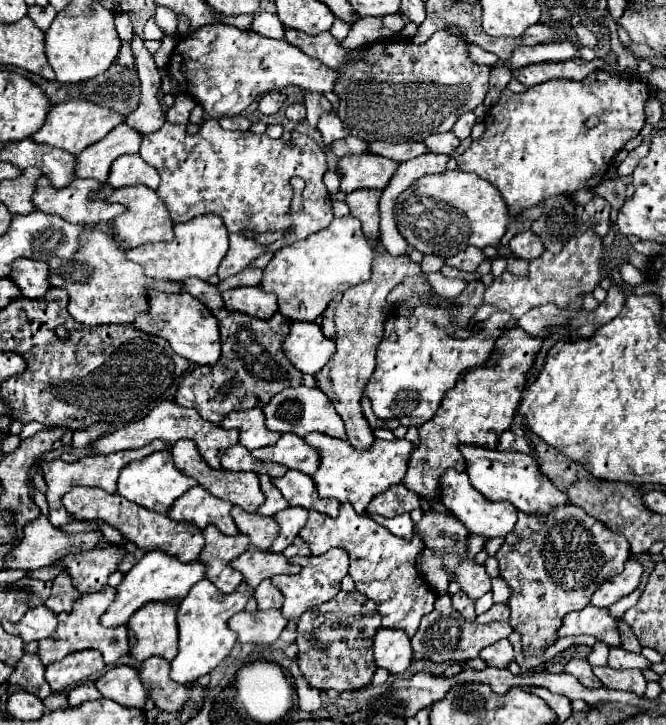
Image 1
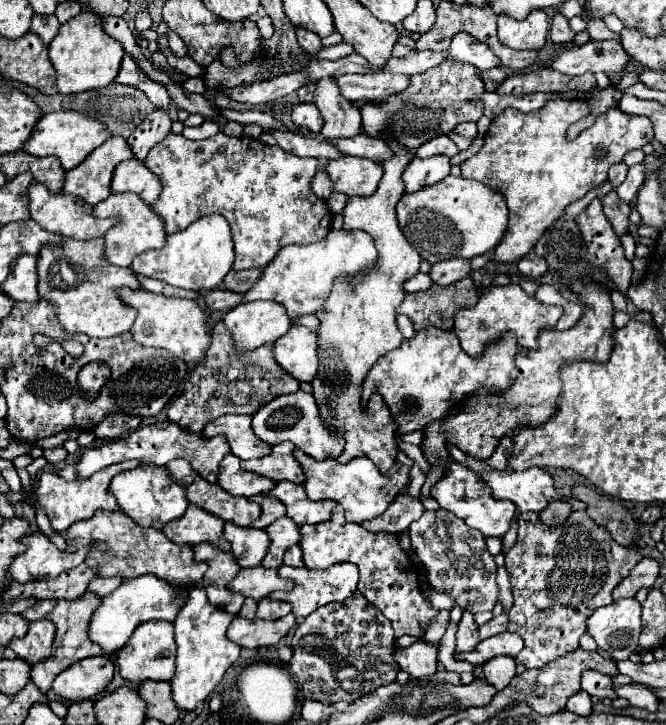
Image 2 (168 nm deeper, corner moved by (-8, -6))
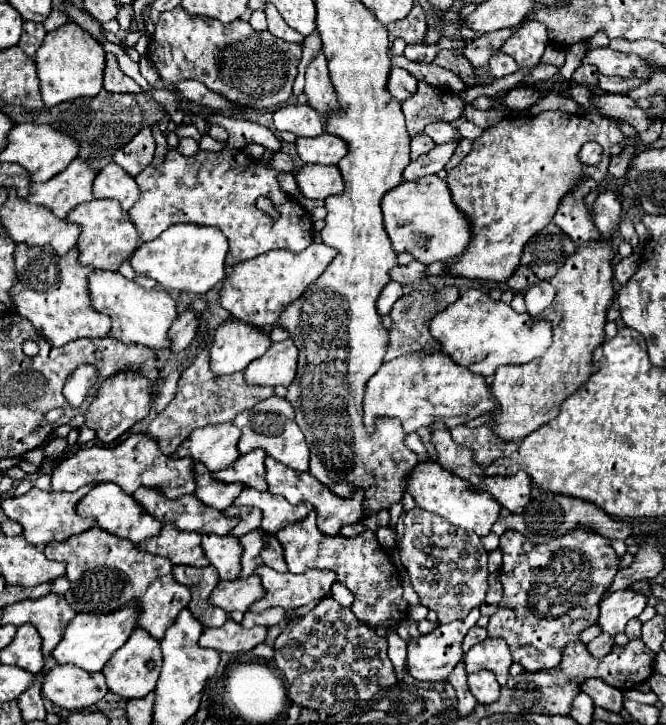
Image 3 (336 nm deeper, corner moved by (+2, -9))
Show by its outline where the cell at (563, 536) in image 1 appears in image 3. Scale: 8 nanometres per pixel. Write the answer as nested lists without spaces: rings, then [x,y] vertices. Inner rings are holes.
[[[574,529],[562,539],[552,539],[548,543],[532,543],[518,531],[506,531],[500,537],[500,549],[504,553],[504,563],[500,569],[500,583],[504,589],[498,611],[490,617],[488,635],[502,637],[512,653],[512,659],[520,663],[526,671],[546,671],[558,667],[562,659],[562,649],[570,641],[578,641],[580,633],[598,621],[598,603],[602,593],[610,587],[614,575],[618,573],[620,557],[614,553],[608,539],[602,535],[592,535],[592,531]]]

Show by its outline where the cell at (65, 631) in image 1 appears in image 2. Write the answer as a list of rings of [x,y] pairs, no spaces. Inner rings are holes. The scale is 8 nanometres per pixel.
[[[88,592],[84,594],[80,600],[58,600],[56,608],[52,610],[52,616],[48,616],[54,624],[56,624],[56,638],[54,638],[54,654],[38,664],[32,664],[32,680],[38,684],[38,688],[42,688],[42,692],[48,692],[54,678],[64,672],[68,666],[72,666],[74,662],[88,658],[91,656],[104,656],[104,650],[92,642],[88,638],[88,626],[90,626],[90,618],[96,612],[96,608],[102,604],[102,598]]]

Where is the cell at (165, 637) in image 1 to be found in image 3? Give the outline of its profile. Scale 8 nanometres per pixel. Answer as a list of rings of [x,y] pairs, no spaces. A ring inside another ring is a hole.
[[[134,629],[130,639],[114,653],[114,657],[110,657],[110,663],[106,663],[102,673],[106,677],[106,685],[112,693],[116,693],[124,699],[140,699],[154,691],[158,675],[160,675],[160,667],[162,667],[160,643],[156,639],[150,639],[150,635],[146,635],[146,631]]]

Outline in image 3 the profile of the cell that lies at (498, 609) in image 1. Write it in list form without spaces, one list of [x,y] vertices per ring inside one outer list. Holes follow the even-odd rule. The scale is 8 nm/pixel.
[[[472,627],[468,633],[466,633],[466,637],[464,637],[464,641],[462,641],[462,649],[464,649],[464,653],[472,647],[472,645],[476,645],[476,643],[480,643],[480,641],[484,641],[488,637],[488,633],[486,633],[486,629],[482,629],[482,627]]]

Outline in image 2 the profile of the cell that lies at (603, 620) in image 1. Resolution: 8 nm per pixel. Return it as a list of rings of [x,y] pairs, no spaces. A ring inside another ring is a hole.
[[[634,598],[618,600],[598,608],[588,618],[588,634],[596,640],[598,648],[606,650],[616,662],[626,660],[638,646],[640,620],[640,604]]]

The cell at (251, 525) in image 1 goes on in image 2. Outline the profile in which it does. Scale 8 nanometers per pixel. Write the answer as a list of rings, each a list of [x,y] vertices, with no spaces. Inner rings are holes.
[[[226,524],[224,536],[226,536],[226,540],[232,542],[232,552],[238,560],[238,564],[248,566],[248,568],[258,566],[270,548],[268,532],[260,530],[260,528]]]

